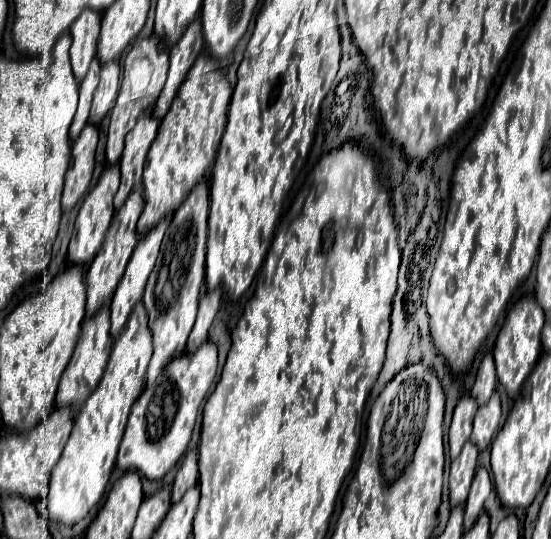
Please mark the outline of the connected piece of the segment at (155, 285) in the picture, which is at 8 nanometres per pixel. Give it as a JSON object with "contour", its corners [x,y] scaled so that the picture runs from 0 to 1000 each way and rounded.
{"contour":[[[361,340],[350,347],[343,365],[328,377],[328,388],[314,399],[314,410],[292,451],[292,469],[278,506],[270,510],[260,562],[270,581],[270,610],[278,618],[278,662],[267,685],[267,714],[278,714],[285,696],[318,662],[325,640],[336,636],[365,547],[365,529],[372,518],[372,447],[376,447],[376,399],[379,399],[379,347]]]}

